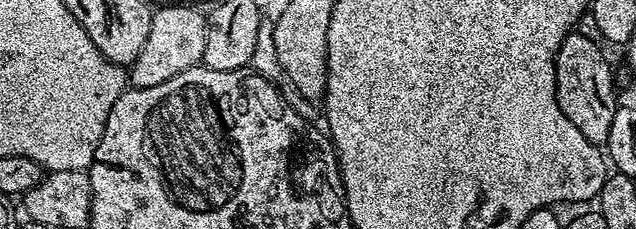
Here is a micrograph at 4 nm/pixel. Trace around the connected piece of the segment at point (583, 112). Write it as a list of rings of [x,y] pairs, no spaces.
[[[572,30],[561,42],[555,55],[555,93],[561,114],[589,138],[589,142],[606,145],[609,126],[613,126],[613,114],[617,107],[615,101],[615,76],[611,64],[599,44],[589,42],[585,34]]]

